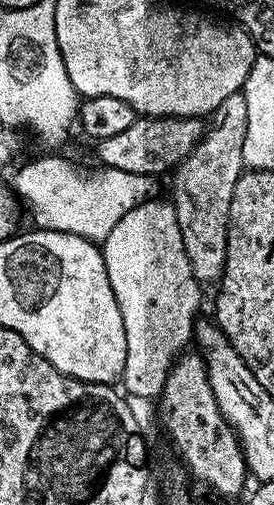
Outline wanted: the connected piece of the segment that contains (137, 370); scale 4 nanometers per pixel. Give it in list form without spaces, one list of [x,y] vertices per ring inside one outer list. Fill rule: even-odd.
[[[163,199],[136,206],[116,223],[111,233],[102,240],[101,248],[108,281],[123,316],[127,338],[127,356],[121,374],[122,390],[132,398],[156,400],[160,398],[169,369],[176,357],[188,342],[192,342],[197,321],[195,315],[201,301],[201,287],[194,277],[190,261],[187,260],[176,207]]]

